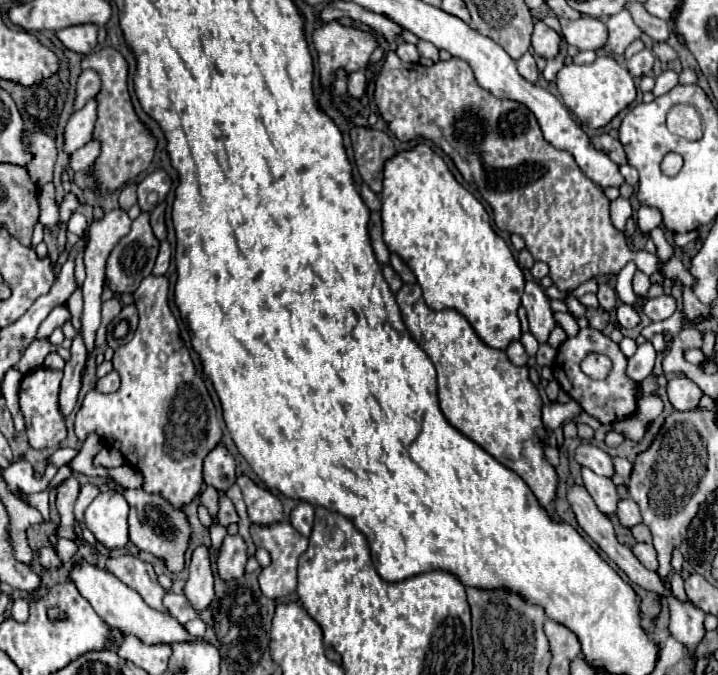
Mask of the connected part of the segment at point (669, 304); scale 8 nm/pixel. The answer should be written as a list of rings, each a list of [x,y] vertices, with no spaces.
[[[662,294],[660,298],[648,298],[648,302],[644,304],[644,314],[652,320],[652,322],[660,322],[670,318],[676,312],[676,300],[670,294]]]

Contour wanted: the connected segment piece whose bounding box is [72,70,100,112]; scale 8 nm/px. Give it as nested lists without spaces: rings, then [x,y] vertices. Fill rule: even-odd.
[[[84,70],[78,76],[78,86],[76,86],[76,98],[74,98],[74,106],[72,110],[80,110],[80,106],[84,106],[84,102],[88,102],[88,98],[94,98],[100,90],[100,78],[94,70]]]

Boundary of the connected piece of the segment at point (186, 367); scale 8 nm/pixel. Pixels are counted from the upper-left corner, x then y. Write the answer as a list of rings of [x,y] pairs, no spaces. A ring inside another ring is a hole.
[[[148,276],[138,286],[136,294],[136,308],[140,314],[138,330],[134,338],[118,348],[114,352],[112,364],[120,374],[120,388],[114,394],[102,394],[98,390],[90,390],[76,412],[76,436],[80,442],[84,442],[92,432],[98,434],[104,442],[112,444],[122,452],[122,456],[128,460],[132,468],[136,468],[144,476],[142,488],[150,494],[160,494],[164,500],[168,500],[176,510],[184,510],[202,488],[202,460],[206,454],[220,442],[222,428],[218,424],[216,408],[204,388],[202,378],[198,378],[192,358],[180,338],[178,324],[174,314],[168,306],[168,280],[164,276]],[[188,406],[192,406],[192,416],[196,418],[182,418],[182,414],[188,412]]]

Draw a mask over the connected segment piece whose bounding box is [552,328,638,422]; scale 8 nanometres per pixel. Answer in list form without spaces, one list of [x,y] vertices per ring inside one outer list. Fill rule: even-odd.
[[[580,328],[576,336],[570,336],[562,342],[562,346],[558,348],[556,360],[552,364],[552,370],[554,370],[554,376],[560,382],[560,386],[582,406],[584,412],[588,412],[590,416],[594,416],[600,422],[616,422],[626,416],[632,416],[636,410],[638,382],[624,376],[626,362],[628,360],[624,360],[624,354],[620,352],[618,344],[614,344],[606,334],[602,334],[600,330],[594,330],[594,328]],[[588,352],[606,354],[612,360],[612,370],[604,380],[592,380],[580,370],[580,360]]]

